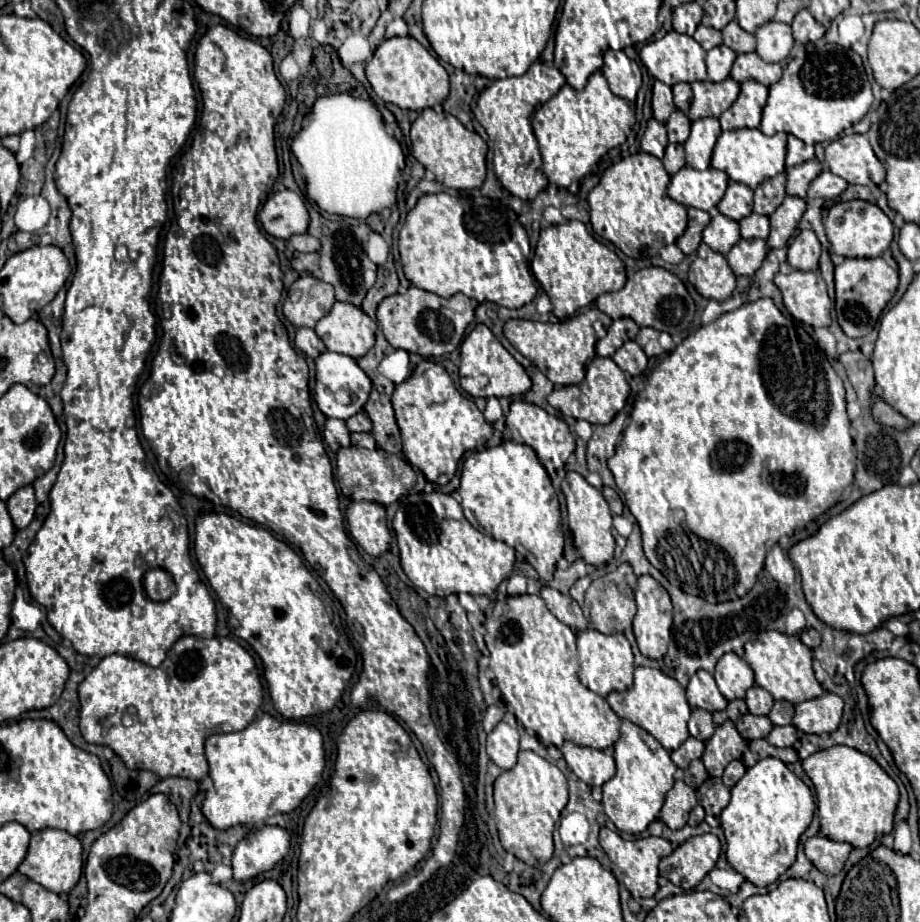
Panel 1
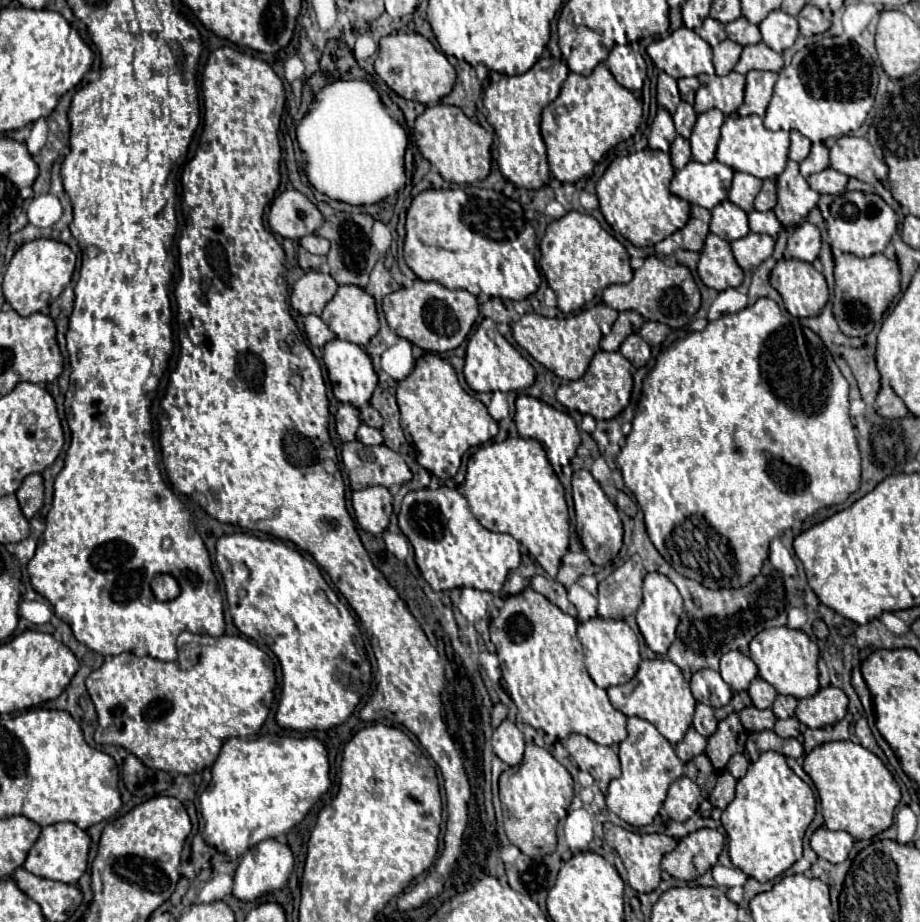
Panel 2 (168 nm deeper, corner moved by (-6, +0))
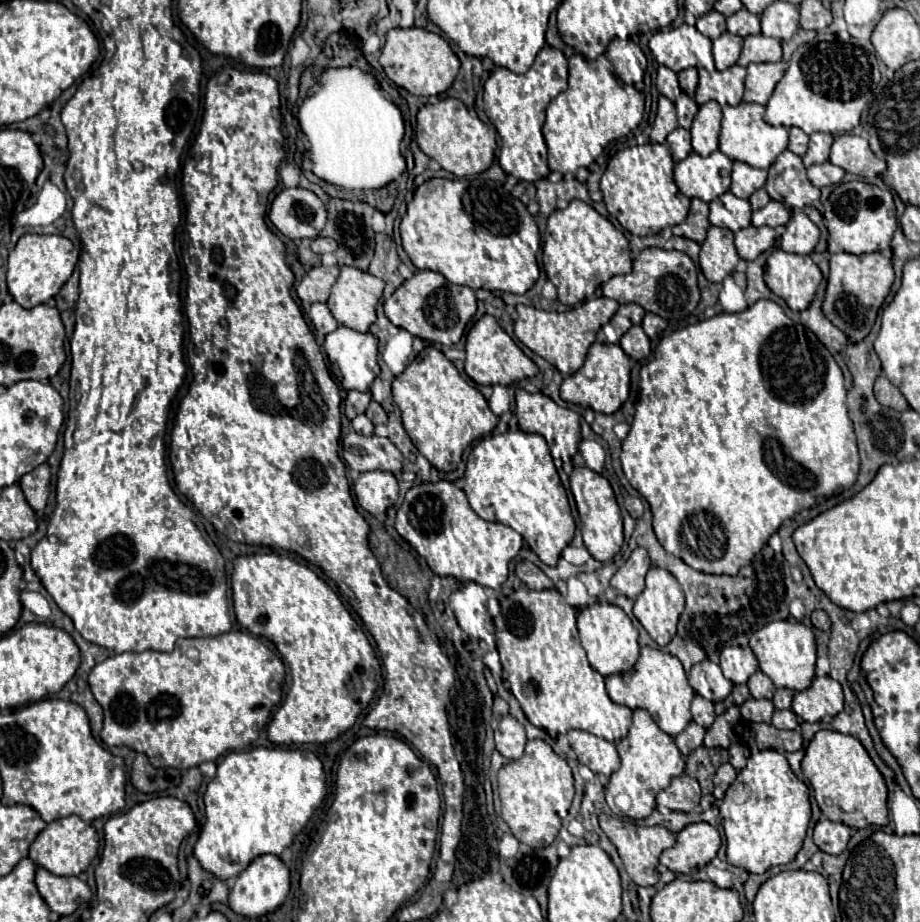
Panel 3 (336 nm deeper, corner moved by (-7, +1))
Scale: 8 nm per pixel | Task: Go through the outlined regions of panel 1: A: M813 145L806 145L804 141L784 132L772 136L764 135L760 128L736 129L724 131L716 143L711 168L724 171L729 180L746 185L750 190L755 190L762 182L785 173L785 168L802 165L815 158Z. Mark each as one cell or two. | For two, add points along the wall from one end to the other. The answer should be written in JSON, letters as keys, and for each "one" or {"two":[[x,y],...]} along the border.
{"A":{"two":[[787,134],[786,151],[785,167]]}}

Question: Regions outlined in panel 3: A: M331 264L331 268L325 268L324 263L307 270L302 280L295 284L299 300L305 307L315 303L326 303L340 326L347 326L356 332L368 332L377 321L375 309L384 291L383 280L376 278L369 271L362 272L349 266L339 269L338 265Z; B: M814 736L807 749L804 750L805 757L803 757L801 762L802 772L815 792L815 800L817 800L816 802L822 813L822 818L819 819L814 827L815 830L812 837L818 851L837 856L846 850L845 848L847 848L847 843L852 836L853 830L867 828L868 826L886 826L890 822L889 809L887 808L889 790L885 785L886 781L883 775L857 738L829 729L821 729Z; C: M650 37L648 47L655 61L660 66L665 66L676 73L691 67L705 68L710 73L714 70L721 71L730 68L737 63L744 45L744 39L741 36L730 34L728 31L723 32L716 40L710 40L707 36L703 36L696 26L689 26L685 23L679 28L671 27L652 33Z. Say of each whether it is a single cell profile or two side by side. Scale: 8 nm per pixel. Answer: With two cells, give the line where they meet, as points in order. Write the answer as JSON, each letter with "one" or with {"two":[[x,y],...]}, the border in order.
{"A":{"two":[[340,269],[332,286],[326,302]]},"B":{"two":[[822,816],[832,821],[844,823],[852,830]]},"C":{"two":[[712,40],[711,51],[716,69]]}}

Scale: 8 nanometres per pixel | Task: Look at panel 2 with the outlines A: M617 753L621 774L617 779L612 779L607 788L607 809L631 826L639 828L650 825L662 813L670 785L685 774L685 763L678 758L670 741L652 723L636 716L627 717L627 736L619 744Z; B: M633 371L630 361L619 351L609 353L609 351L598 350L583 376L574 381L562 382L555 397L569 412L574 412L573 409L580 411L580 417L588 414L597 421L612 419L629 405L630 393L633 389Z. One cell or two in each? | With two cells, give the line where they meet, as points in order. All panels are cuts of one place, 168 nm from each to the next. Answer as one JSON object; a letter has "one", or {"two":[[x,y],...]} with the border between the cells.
{"A":"one","B":"one"}

